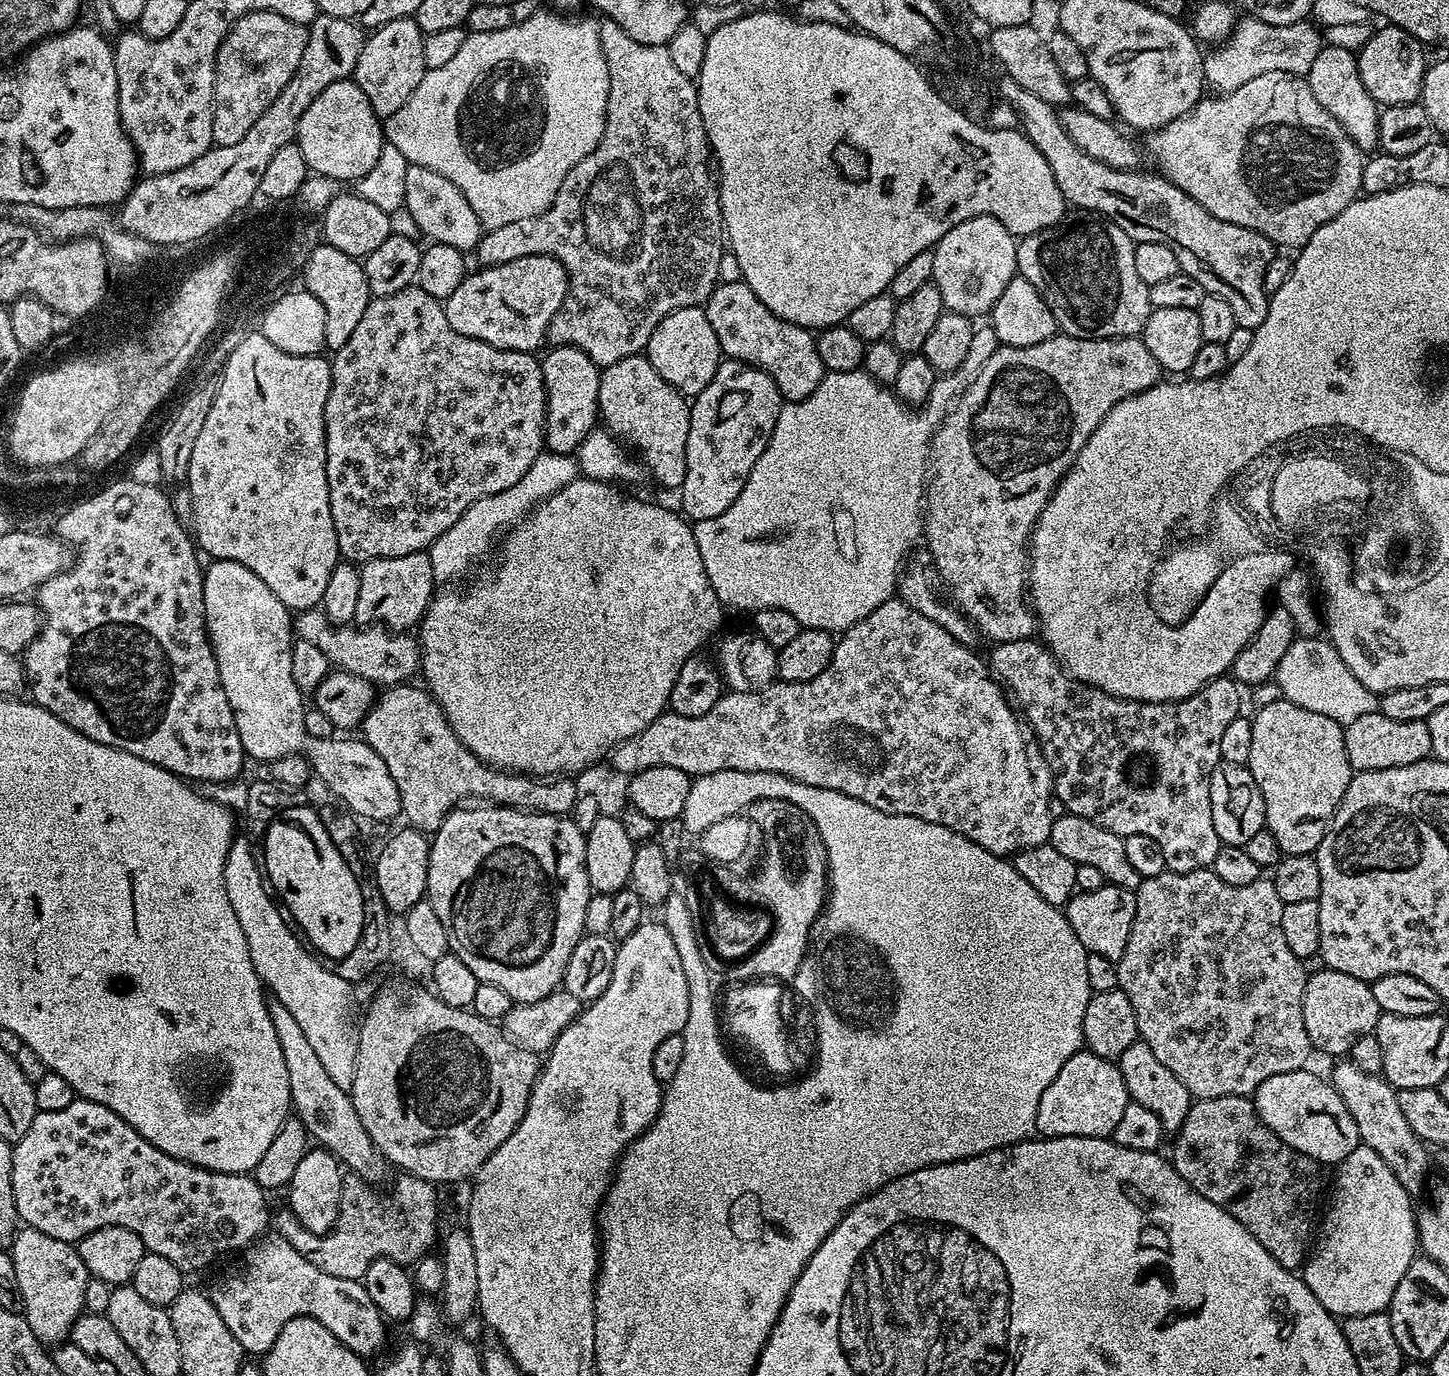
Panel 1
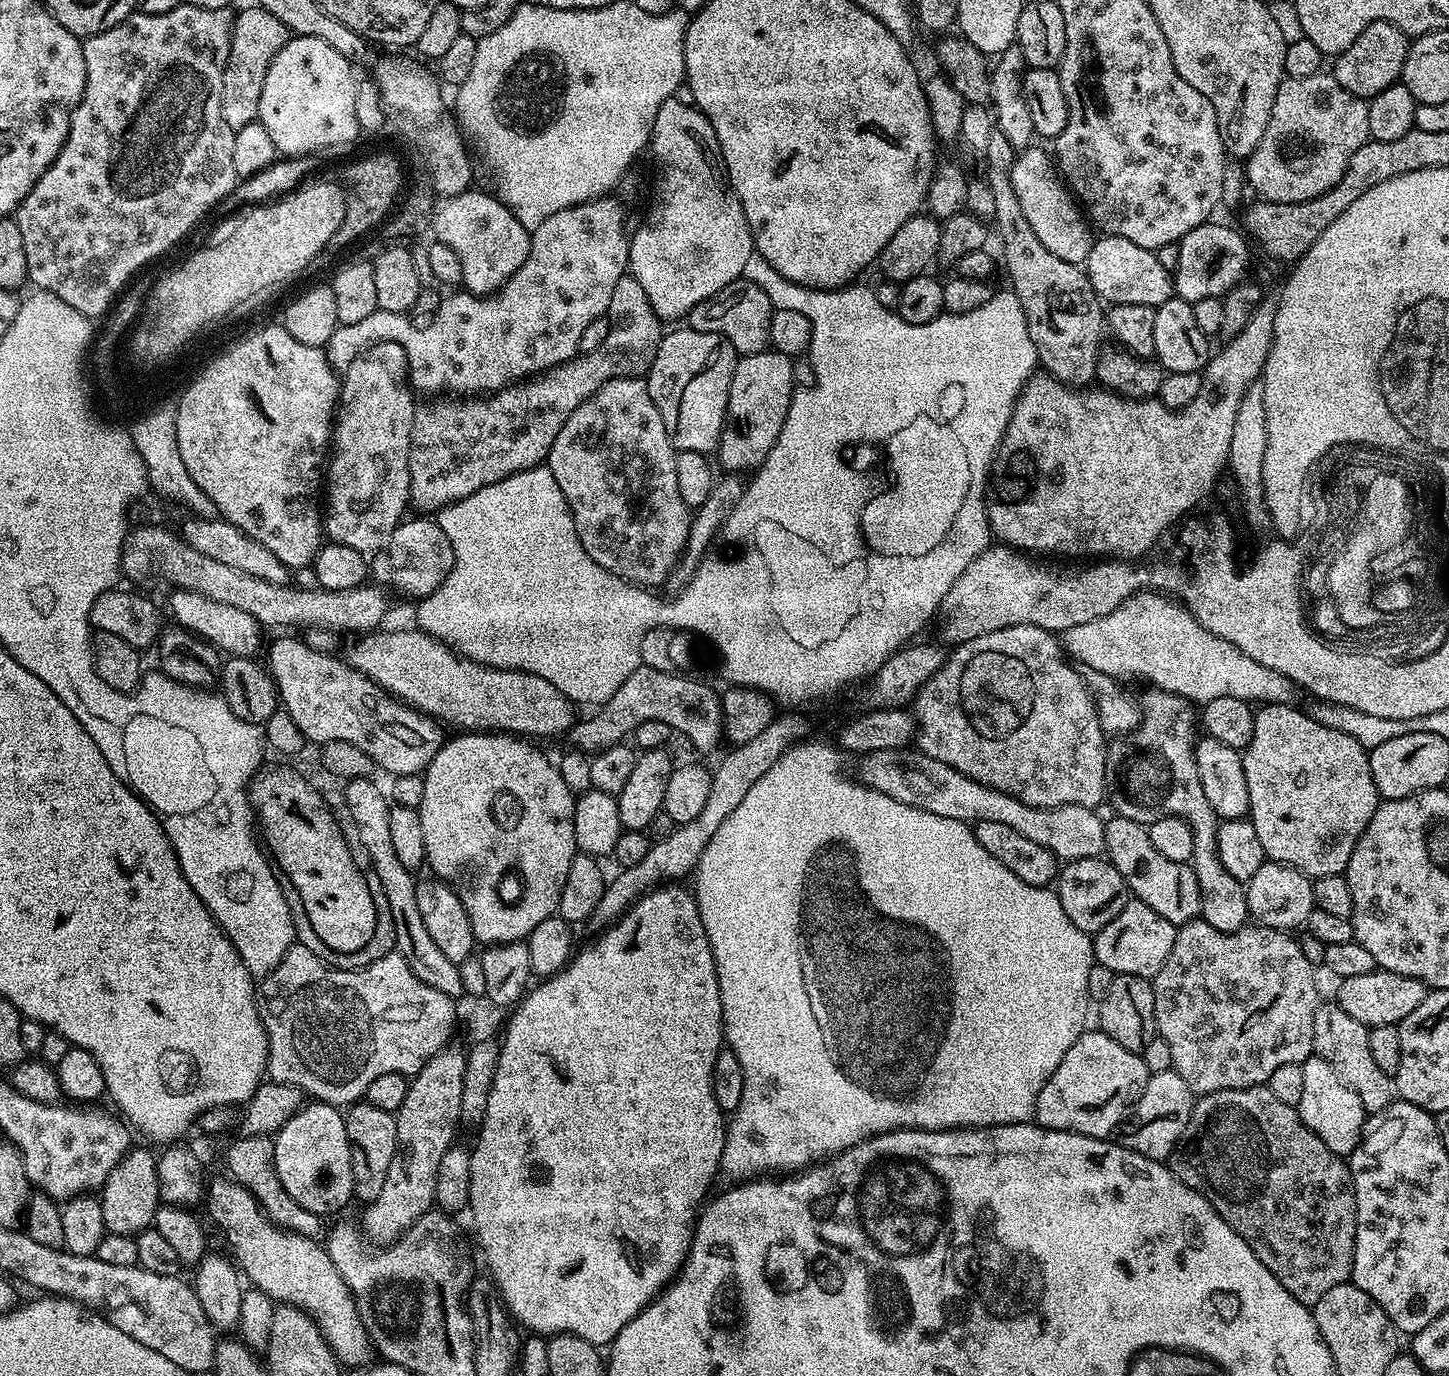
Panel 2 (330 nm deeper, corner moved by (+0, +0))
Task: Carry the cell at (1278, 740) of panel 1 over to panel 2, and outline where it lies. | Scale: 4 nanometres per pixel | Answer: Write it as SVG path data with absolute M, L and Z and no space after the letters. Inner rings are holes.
M1265 704L1255 709L1254 738L1250 738L1248 747L1243 749L1244 773L1246 774L1246 790L1250 794L1248 816L1254 830L1258 830L1258 839L1262 842L1262 850L1269 861L1278 864L1288 864L1292 868L1304 873L1309 878L1334 874L1343 874L1348 868L1350 854L1358 842L1358 838L1366 830L1370 818L1374 818L1376 805L1381 803L1382 797L1376 791L1374 778L1370 774L1368 761L1369 749L1363 748L1357 740L1350 738L1350 734L1342 734L1342 730L1330 730L1330 726L1322 726L1307 711L1299 712L1292 704Z

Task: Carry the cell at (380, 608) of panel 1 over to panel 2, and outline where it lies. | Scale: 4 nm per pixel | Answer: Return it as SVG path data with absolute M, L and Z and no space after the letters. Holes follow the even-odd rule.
M408 518L397 525L384 548L375 553L370 564L370 576L385 589L393 588L404 596L423 598L434 594L450 574L454 566L454 546L450 546L450 538L446 538L435 519L416 519L420 520Z

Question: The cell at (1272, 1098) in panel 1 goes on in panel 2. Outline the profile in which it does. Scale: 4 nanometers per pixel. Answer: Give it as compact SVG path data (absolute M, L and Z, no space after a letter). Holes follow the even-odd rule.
M1318 1055L1309 1056L1299 1072L1298 1111L1302 1122L1310 1131L1318 1134L1318 1138L1322 1138L1322 1142L1326 1142L1326 1146L1330 1146L1334 1154L1345 1158L1351 1156L1366 1132L1366 1127L1364 1128L1366 1113L1358 1094L1354 1094L1354 1090L1350 1090L1350 1086L1346 1086L1346 1082L1342 1082L1338 1074L1334 1074L1334 1066L1330 1066L1330 1062L1326 1062Z

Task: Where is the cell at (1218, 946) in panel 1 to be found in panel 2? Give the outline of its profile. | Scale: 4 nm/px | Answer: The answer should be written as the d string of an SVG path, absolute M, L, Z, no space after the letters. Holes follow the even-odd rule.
M1203 918L1179 925L1176 929L1174 946L1170 946L1170 954L1166 958L1166 962L1162 962L1162 970L1158 970L1158 974L1151 977L1150 980L1154 994L1156 1035L1166 1042L1166 1046L1170 1046L1171 1071L1180 1075L1182 1082L1186 1082L1186 1086L1190 1086L1193 1094L1207 1094L1231 1088L1264 1086L1269 1083L1268 1079L1279 1068L1288 1068L1291 1064L1303 1065L1304 1061L1313 1055L1314 1014L1322 1000L1322 997L1316 993L1316 972L1317 969L1314 965L1306 962L1306 954L1302 954L1299 939L1287 931L1263 926L1245 926L1233 932L1223 932L1207 924Z

